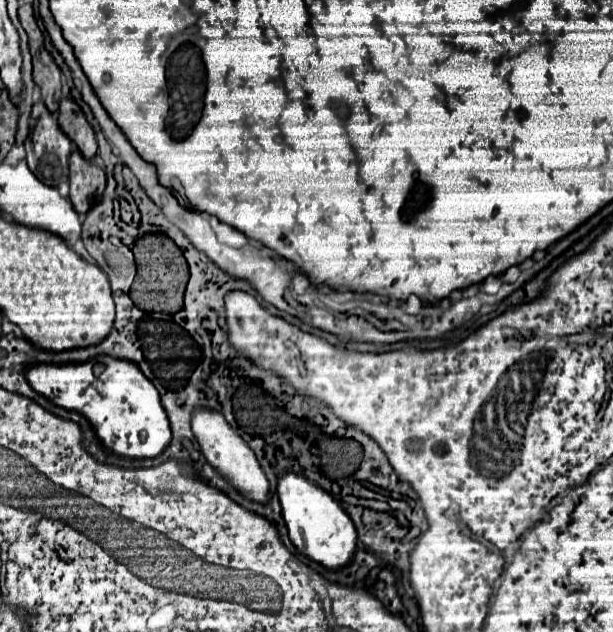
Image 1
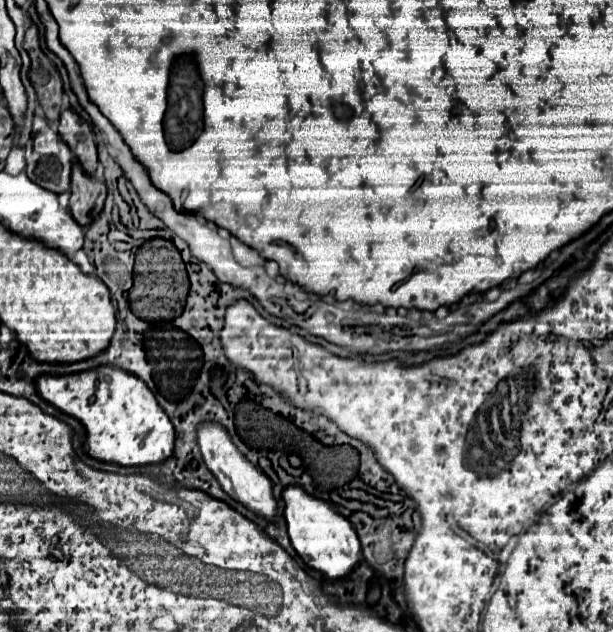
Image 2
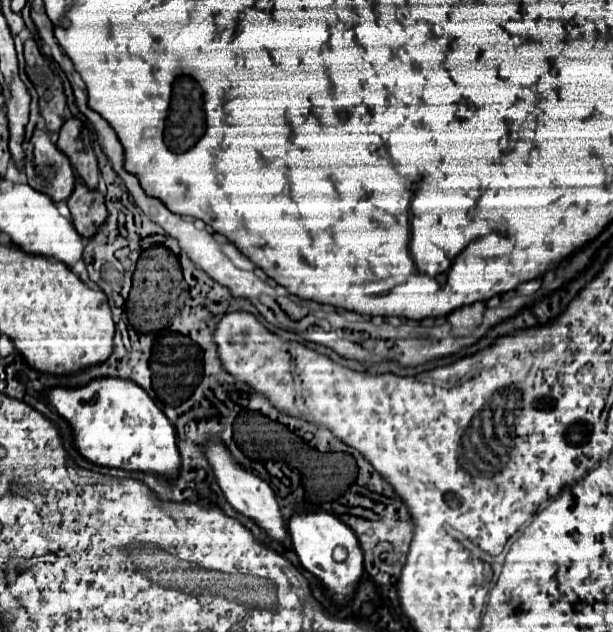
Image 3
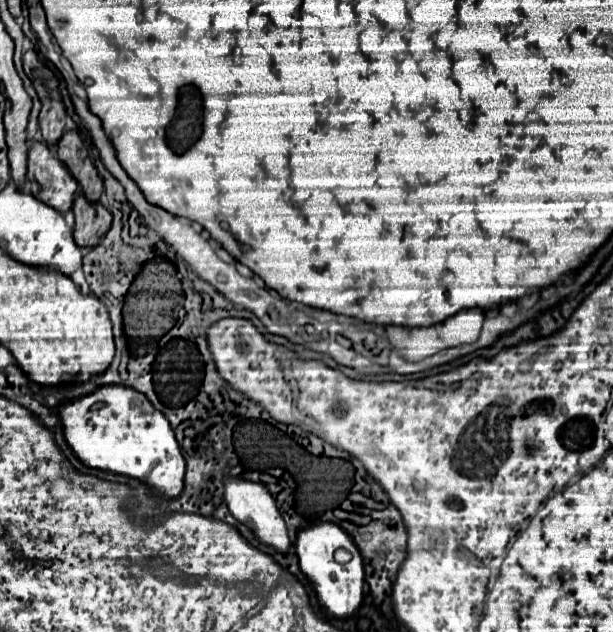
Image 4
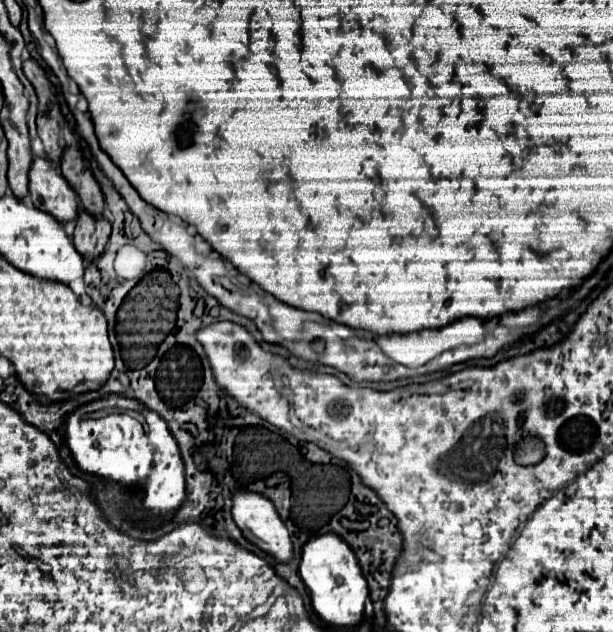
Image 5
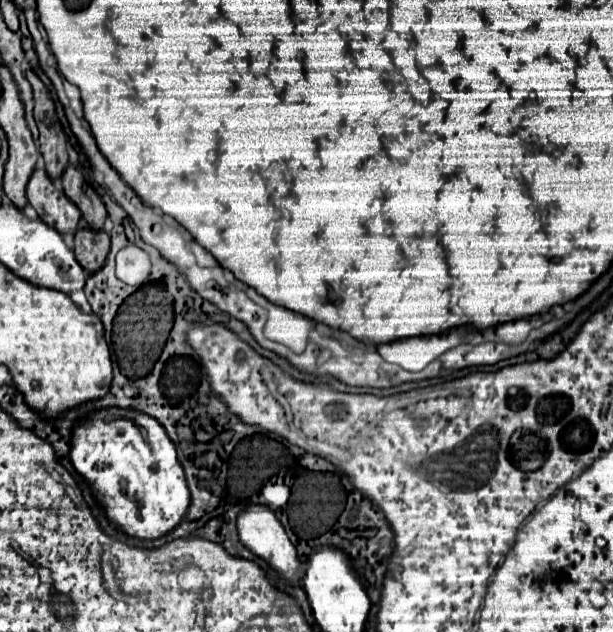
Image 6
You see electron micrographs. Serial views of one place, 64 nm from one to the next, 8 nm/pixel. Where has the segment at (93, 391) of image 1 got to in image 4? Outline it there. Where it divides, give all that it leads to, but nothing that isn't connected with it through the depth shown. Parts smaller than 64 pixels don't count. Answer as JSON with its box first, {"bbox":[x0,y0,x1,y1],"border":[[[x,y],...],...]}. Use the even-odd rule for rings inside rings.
{"bbox":[58,384,184,498],"border":[[[122,384],[100,386],[82,398],[60,404],[58,412],[68,444],[86,466],[146,480],[168,498],[176,498],[182,492],[184,456],[174,430],[166,416],[138,390]]]}

